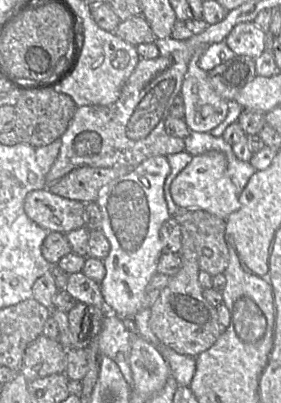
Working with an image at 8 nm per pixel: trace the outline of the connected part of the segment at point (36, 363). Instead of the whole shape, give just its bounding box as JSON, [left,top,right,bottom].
[18,334,67,381]

